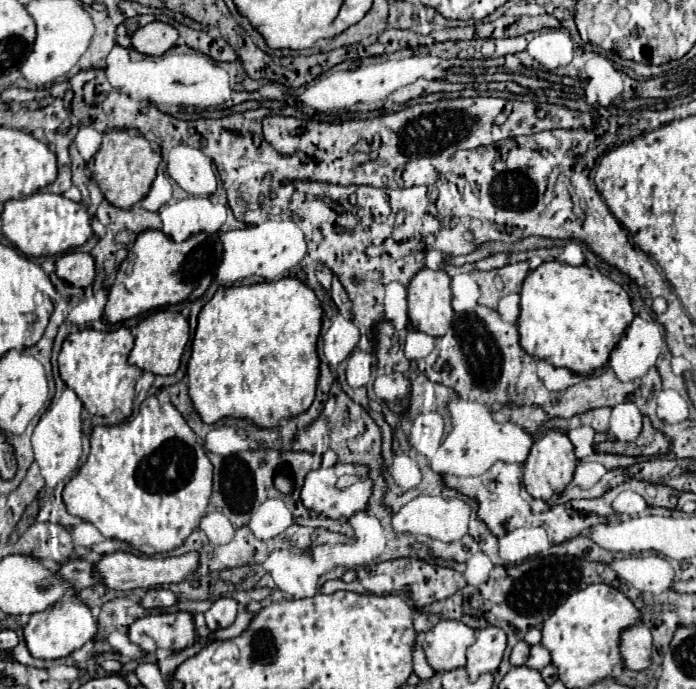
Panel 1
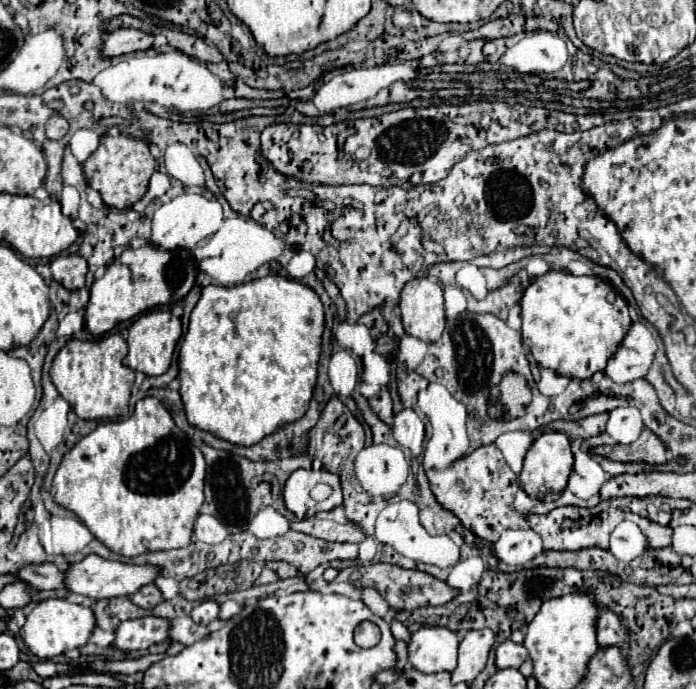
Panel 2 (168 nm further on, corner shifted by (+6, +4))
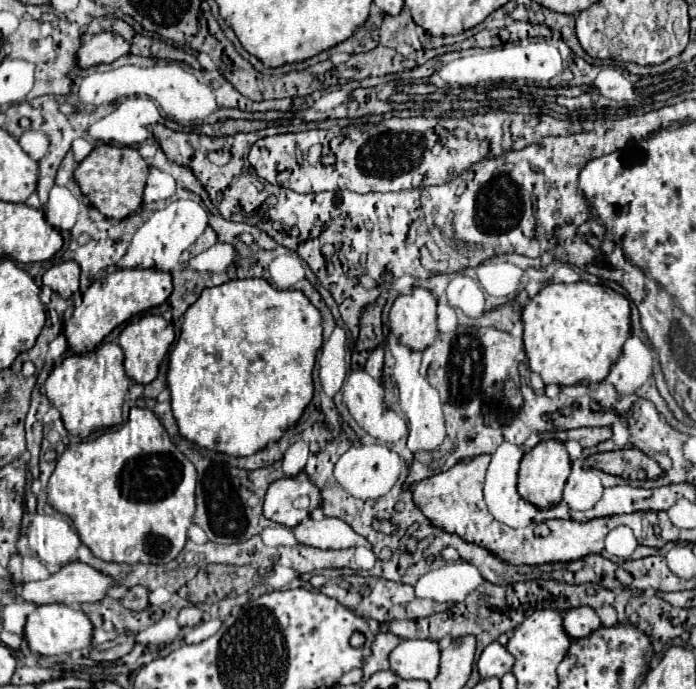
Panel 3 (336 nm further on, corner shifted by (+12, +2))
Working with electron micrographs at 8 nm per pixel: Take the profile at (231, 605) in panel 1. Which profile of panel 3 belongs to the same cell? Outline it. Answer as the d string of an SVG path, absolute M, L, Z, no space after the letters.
M188 606L188 608L182 608L182 610L180 610L180 614L178 614L178 624L180 624L182 628L184 628L184 626L192 628L192 626L196 626L196 624L202 622L202 616L204 616L204 612L202 612L198 606Z

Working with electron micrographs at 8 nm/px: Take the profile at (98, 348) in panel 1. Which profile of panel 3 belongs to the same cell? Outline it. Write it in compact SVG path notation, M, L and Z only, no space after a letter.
M104 342L90 354L72 354L64 358L64 362L50 372L44 384L46 396L62 414L64 426L70 434L88 436L94 430L122 424L122 404L132 384L124 372L122 360L122 348L114 342Z

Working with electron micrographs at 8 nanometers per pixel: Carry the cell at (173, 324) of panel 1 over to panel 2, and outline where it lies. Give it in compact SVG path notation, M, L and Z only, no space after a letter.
M152 310L142 314L140 318L134 320L134 324L128 330L128 354L124 358L124 364L132 368L134 372L142 372L146 376L160 376L168 370L172 362L174 348L178 344L178 338L182 336L182 324L180 318L166 310Z

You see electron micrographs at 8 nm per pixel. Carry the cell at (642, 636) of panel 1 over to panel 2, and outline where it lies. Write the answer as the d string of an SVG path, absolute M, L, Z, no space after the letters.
M600 610L598 624L596 624L596 638L600 646L622 646L626 638L626 628L620 622L620 616L610 610Z

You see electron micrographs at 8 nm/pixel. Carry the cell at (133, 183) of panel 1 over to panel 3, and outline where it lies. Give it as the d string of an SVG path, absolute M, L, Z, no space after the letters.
M100 144L88 154L88 158L78 164L74 178L80 184L82 194L90 200L90 204L94 204L106 218L122 220L134 214L142 202L144 184L148 178L148 164L132 146Z

